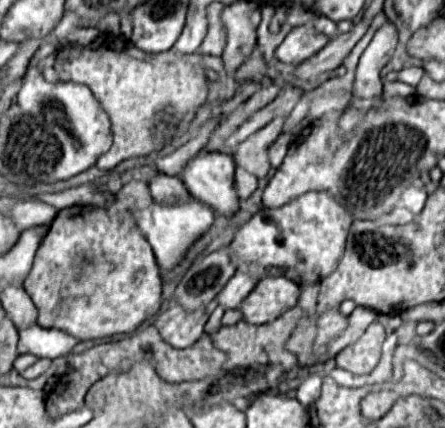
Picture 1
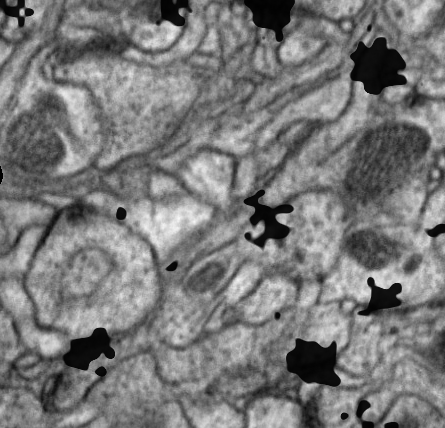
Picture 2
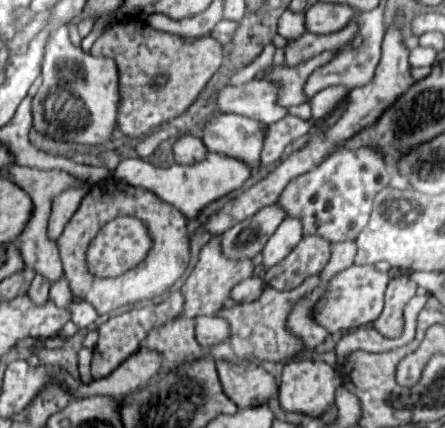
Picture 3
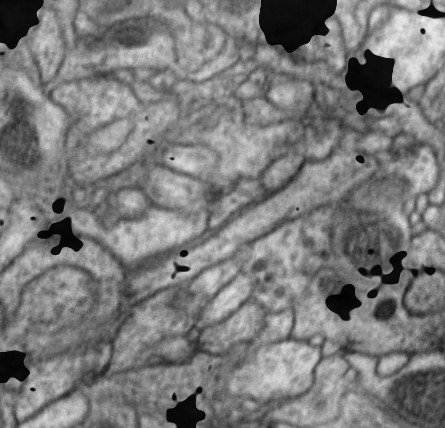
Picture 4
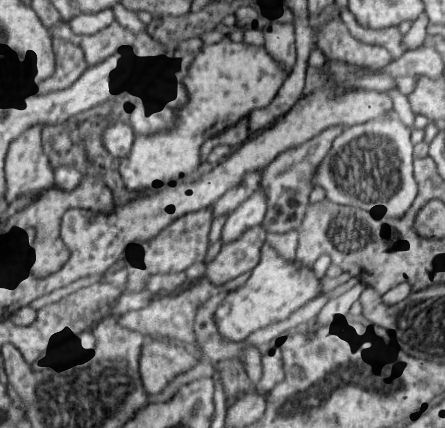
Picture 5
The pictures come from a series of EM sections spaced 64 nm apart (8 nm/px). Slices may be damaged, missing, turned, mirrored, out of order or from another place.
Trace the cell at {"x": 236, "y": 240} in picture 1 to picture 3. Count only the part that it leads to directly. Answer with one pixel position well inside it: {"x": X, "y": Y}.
{"x": 336, "y": 202}

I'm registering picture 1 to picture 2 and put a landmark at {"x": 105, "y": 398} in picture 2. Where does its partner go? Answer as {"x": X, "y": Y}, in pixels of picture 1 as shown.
{"x": 105, "y": 398}

